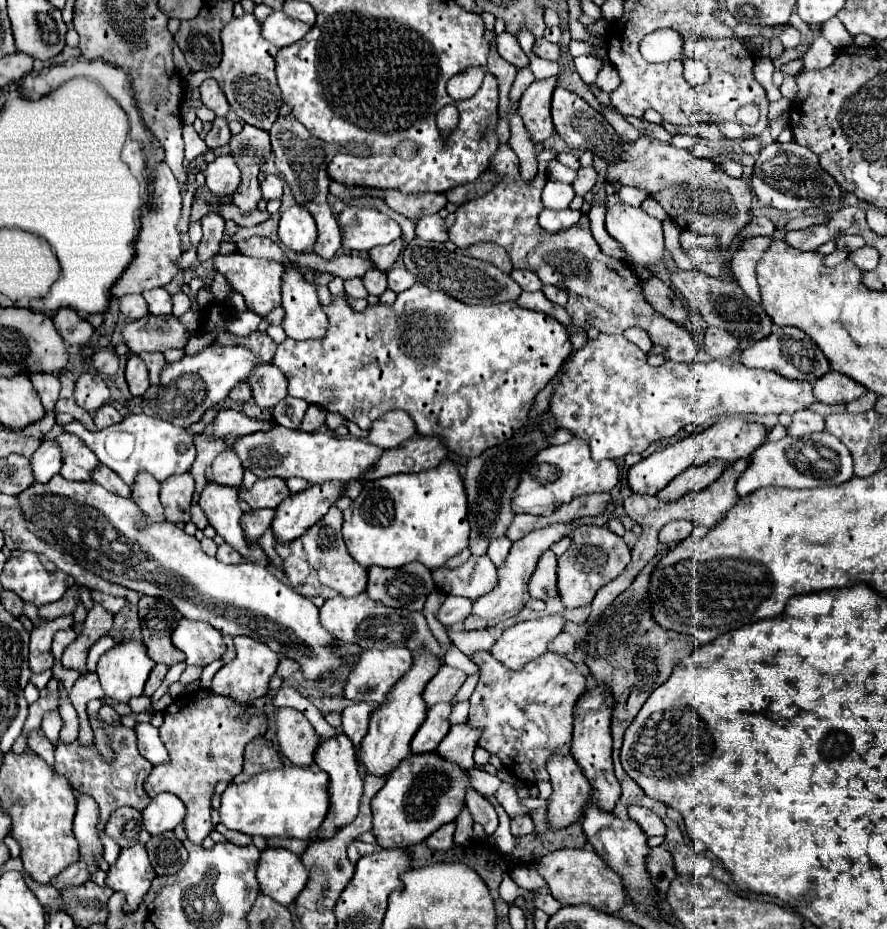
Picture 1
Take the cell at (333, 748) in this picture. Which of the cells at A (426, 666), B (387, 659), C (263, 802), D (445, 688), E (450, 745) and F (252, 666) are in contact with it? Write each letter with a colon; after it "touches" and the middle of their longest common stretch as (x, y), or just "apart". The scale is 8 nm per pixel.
A: touches (356, 756)
B: apart
C: touches (328, 800)
D: apart
E: apart
F: apart

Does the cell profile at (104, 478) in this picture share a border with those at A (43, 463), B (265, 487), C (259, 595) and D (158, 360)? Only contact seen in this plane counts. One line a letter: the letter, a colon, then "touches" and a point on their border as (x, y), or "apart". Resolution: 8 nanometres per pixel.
A: apart
B: apart
C: touches (108, 489)
D: apart

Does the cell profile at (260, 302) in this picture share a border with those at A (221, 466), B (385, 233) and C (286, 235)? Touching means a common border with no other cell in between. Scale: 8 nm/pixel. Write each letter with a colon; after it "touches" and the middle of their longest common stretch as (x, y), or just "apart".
A: apart
B: apart
C: apart

